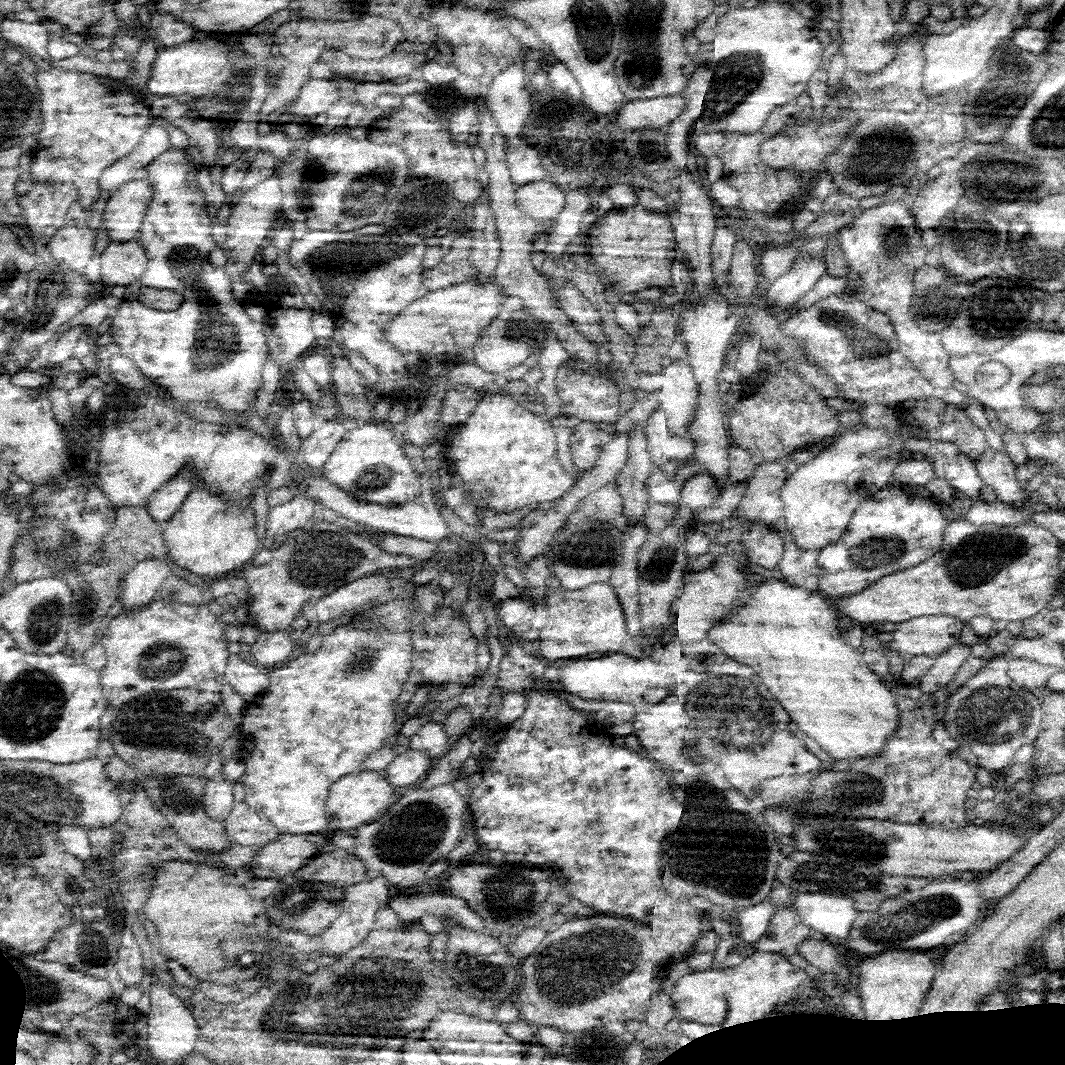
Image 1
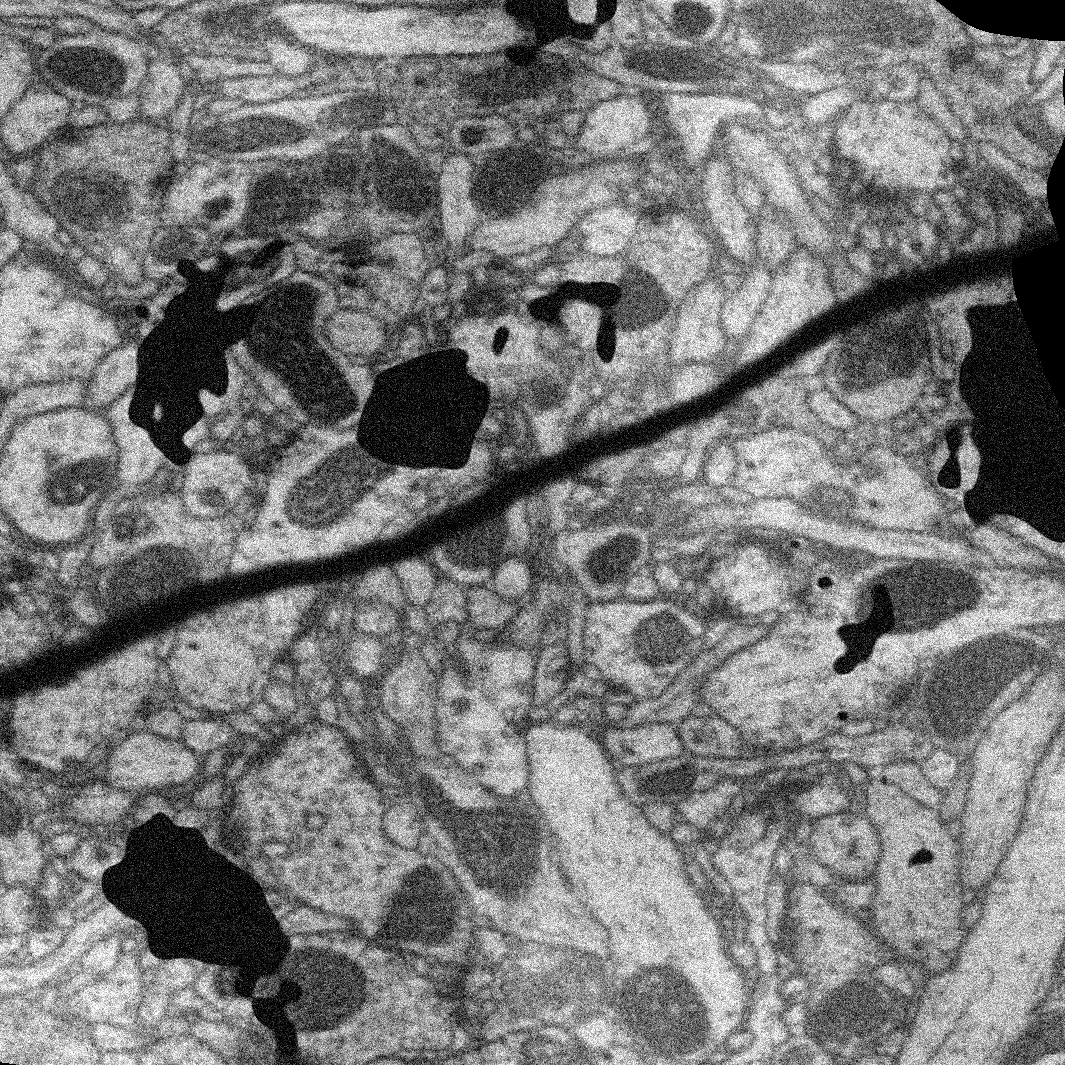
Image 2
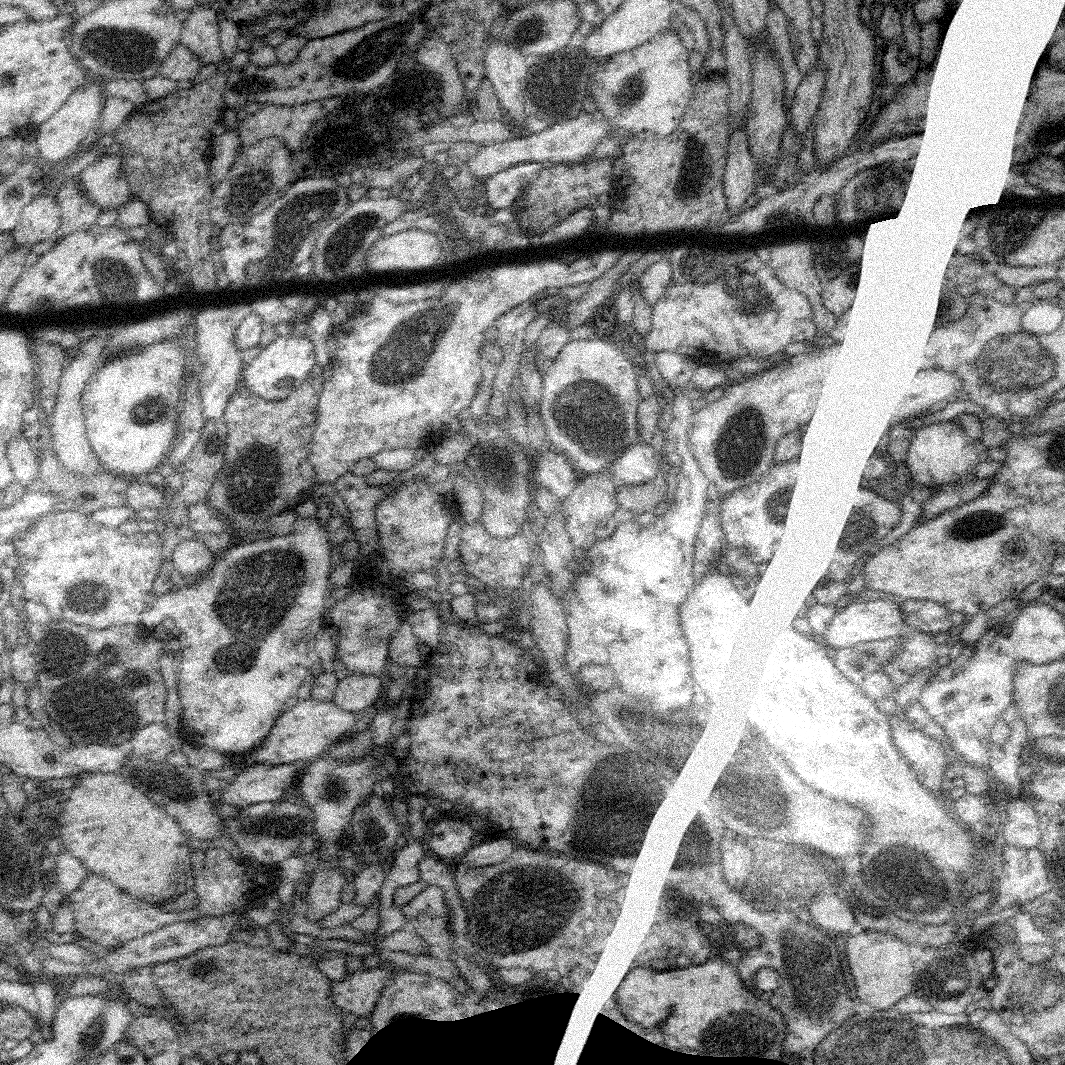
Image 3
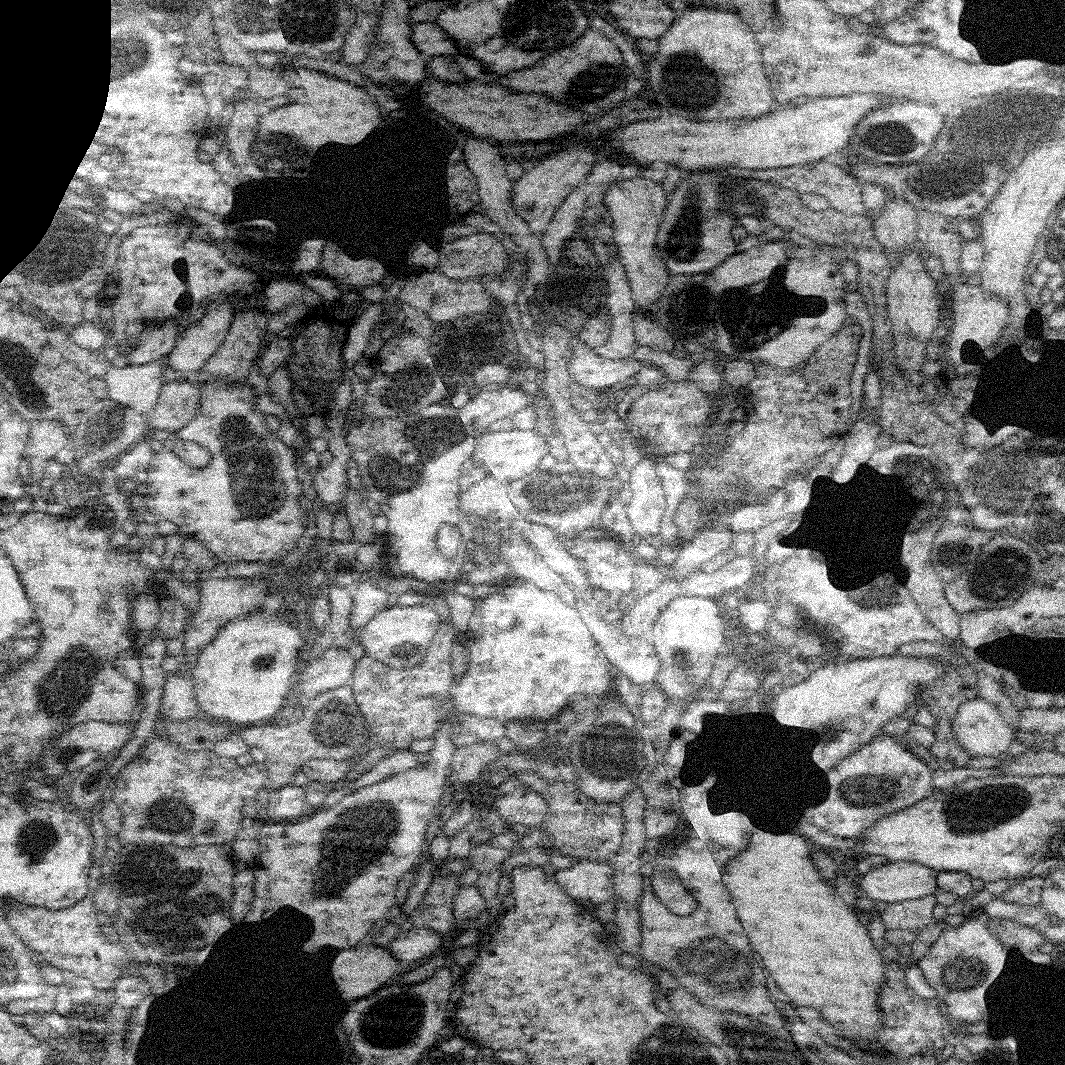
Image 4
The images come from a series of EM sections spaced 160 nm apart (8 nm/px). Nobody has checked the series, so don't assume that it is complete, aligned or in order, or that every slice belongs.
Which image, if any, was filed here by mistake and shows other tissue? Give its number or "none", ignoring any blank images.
none

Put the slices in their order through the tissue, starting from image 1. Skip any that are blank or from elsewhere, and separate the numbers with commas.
1, 4, 3, 2

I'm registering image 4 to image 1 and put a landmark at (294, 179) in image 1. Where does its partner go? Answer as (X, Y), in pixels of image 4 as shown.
(350, 352)

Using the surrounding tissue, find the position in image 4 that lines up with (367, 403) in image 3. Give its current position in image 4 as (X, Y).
(494, 676)

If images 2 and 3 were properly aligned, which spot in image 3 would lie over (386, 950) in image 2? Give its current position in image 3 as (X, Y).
(588, 856)

